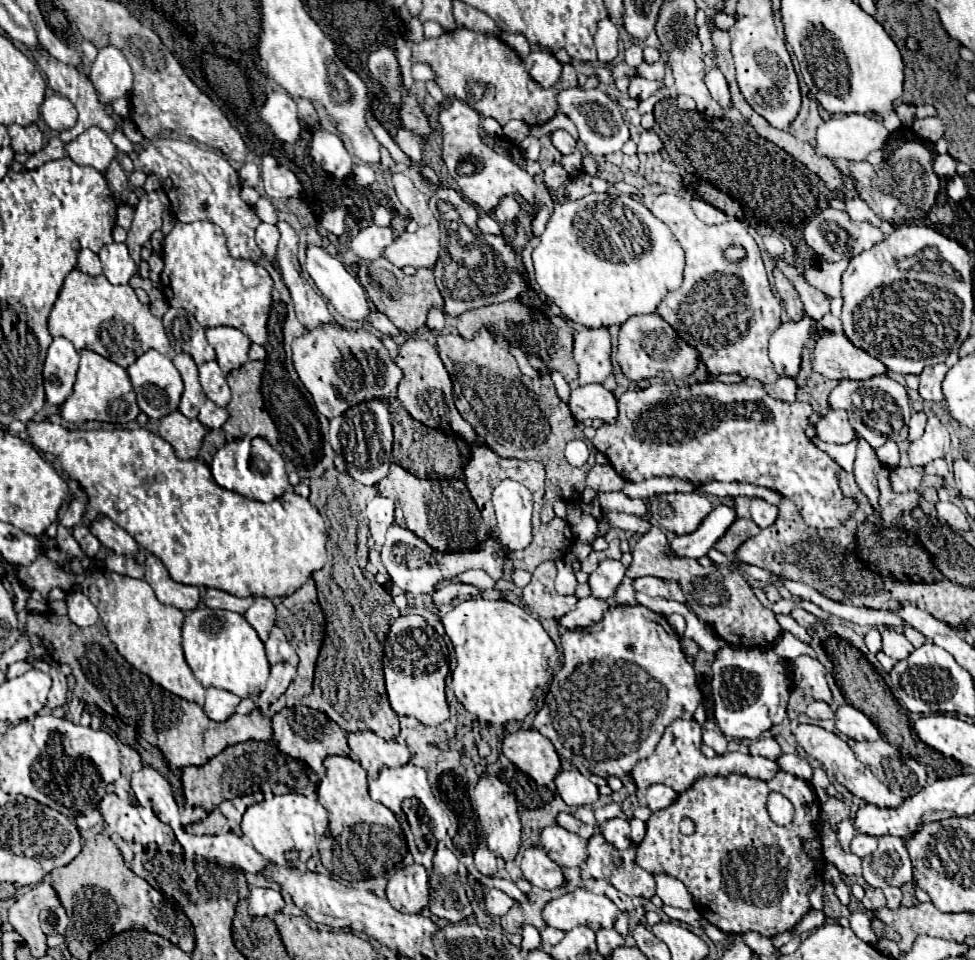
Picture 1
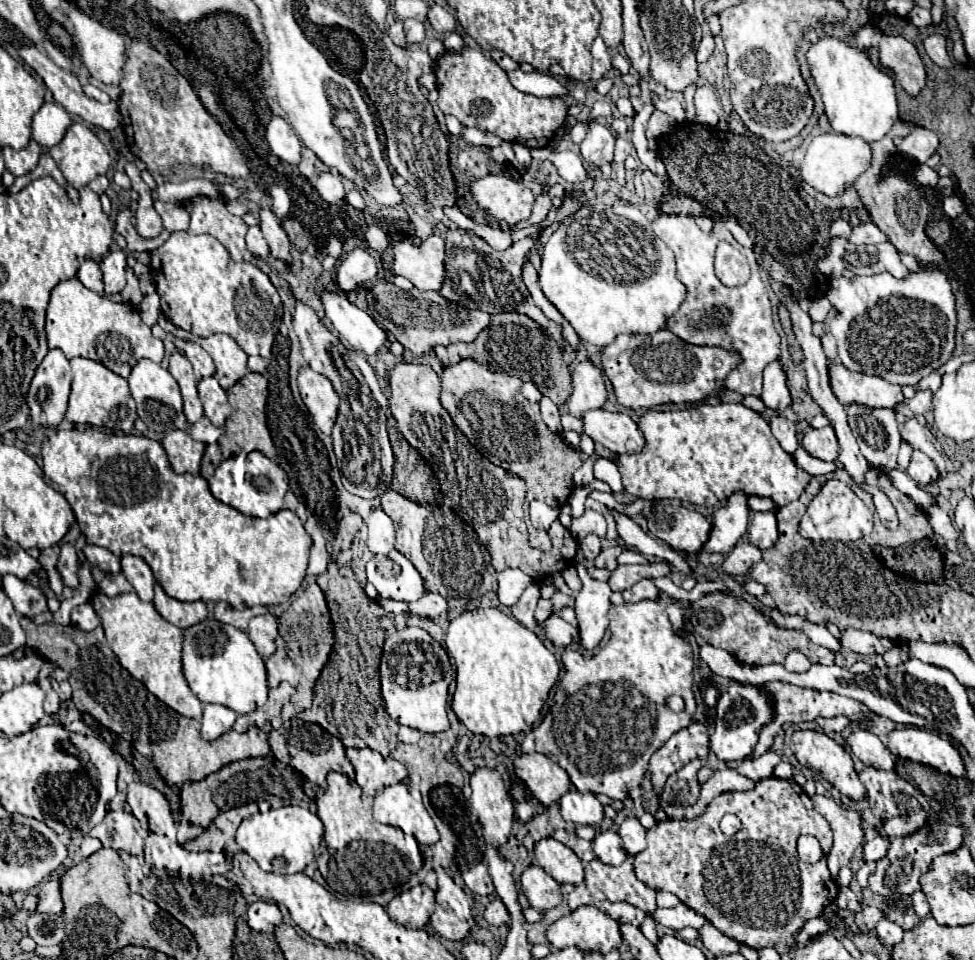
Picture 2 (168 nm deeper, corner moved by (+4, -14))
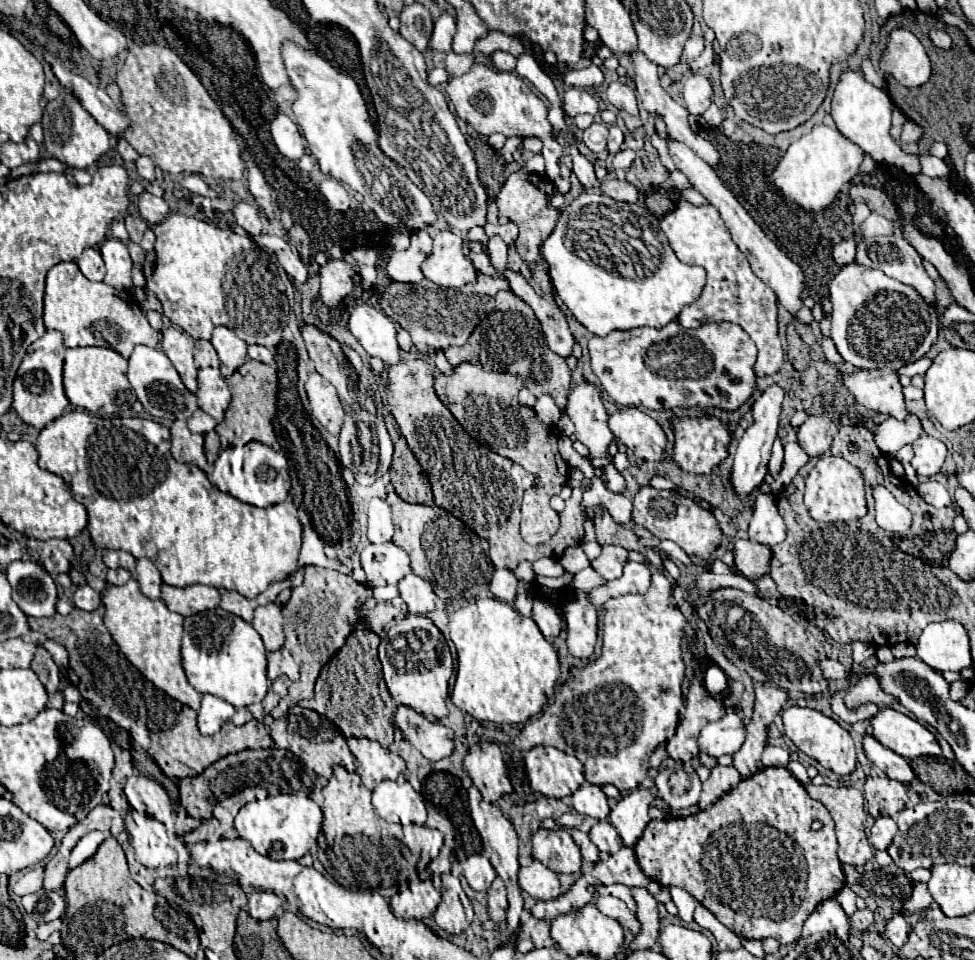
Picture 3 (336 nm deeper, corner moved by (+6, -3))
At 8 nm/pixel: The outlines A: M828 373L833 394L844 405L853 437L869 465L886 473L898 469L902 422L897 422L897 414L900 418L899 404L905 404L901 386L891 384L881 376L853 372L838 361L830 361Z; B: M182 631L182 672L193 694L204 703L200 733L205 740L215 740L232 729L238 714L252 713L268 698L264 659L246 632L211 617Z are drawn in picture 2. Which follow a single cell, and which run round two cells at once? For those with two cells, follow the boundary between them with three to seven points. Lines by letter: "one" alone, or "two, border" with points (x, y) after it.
A: two, border (844, 405), (853, 402), (871, 407), (897, 408)
B: two, border (204, 703), (220, 703), (230, 707), (237, 714)

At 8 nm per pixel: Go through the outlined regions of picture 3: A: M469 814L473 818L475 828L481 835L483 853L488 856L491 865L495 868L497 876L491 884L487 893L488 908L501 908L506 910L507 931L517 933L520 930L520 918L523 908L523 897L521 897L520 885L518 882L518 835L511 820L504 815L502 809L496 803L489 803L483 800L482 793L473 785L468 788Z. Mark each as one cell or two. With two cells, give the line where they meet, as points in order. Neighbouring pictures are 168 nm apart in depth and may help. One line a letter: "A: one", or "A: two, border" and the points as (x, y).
A: two, border (497, 875), (505, 886), (506, 909)

